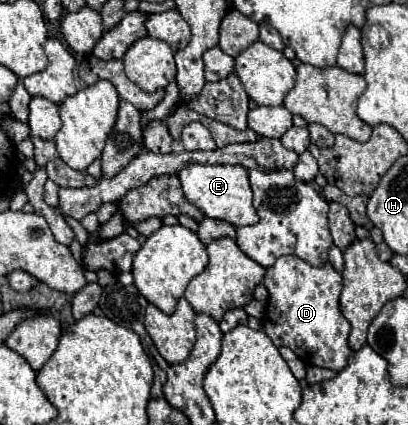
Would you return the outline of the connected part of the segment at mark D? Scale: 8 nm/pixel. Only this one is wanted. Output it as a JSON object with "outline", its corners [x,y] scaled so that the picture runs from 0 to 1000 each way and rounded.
{"outline":[[[696,600],[686,605],[667,628],[652,633],[647,671],[657,680],[657,722],[652,722],[652,751],[647,751],[647,784],[667,798],[676,816],[711,816],[750,859],[779,859],[819,873],[838,873],[848,864],[848,845],[863,831],[853,816],[853,788],[858,788],[858,760],[833,736],[833,685],[838,685],[838,647],[819,638],[809,619],[789,628],[770,628],[725,600]]]}

